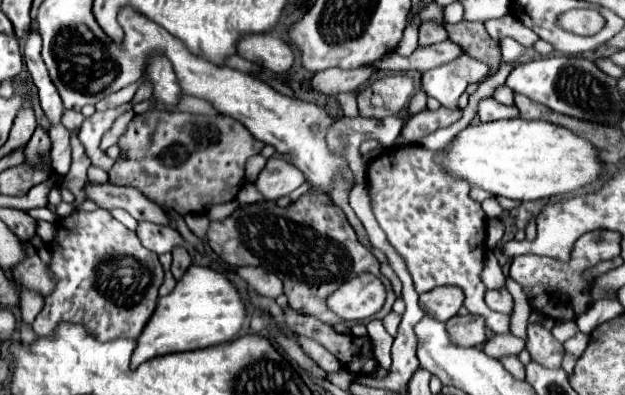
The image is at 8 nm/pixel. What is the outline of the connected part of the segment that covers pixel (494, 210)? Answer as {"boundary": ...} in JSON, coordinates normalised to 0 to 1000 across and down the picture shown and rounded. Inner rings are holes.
{"boundary":[[[786,499],[786,504],[773,509],[773,514],[770,514],[770,524],[773,524],[773,534],[776,534],[776,544],[779,544],[782,554],[792,554],[792,549],[798,549],[798,544],[805,539],[805,529],[802,529],[802,519],[795,514],[795,504],[792,504],[792,499]]]}

